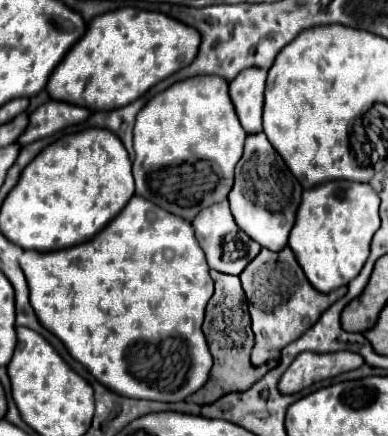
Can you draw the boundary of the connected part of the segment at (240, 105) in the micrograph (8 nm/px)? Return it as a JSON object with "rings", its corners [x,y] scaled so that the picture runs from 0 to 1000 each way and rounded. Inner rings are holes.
{"rings":[[[644,154],[593,186],[593,222],[634,305],[675,300],[675,232],[686,158]]]}

